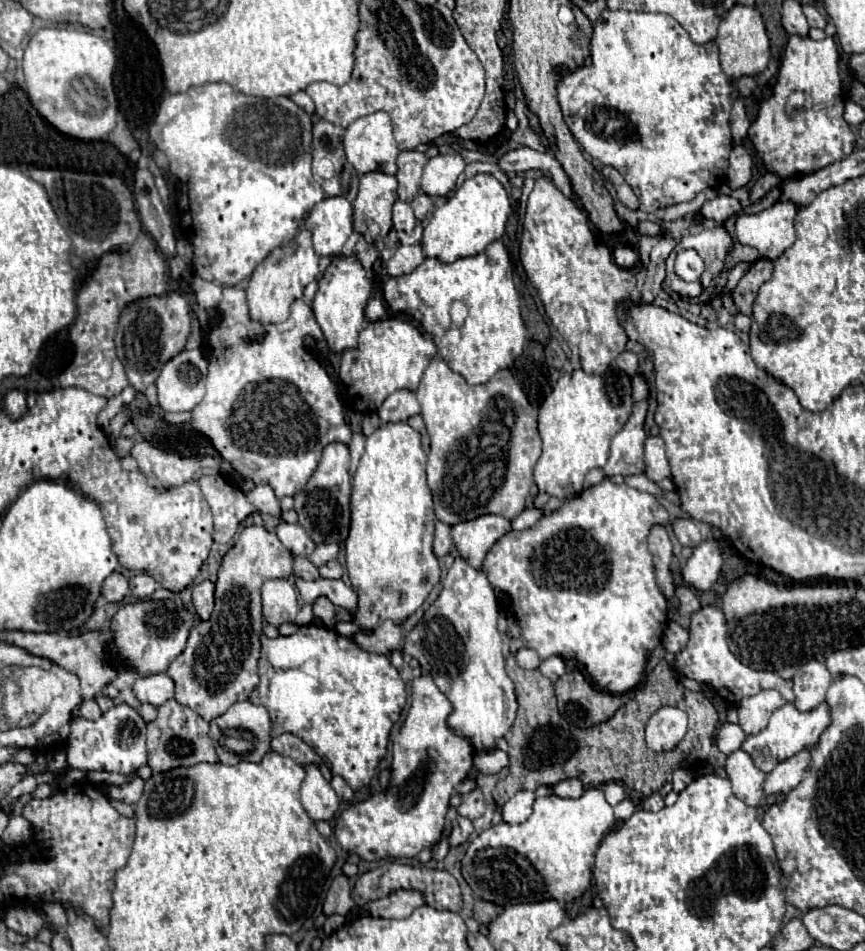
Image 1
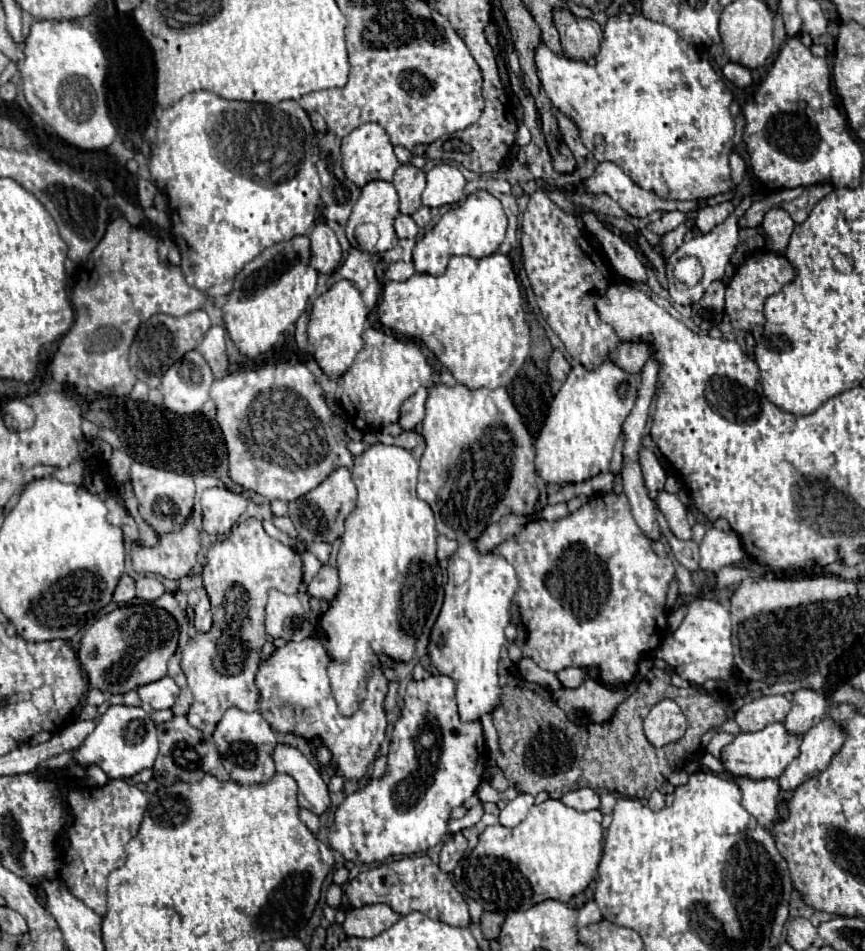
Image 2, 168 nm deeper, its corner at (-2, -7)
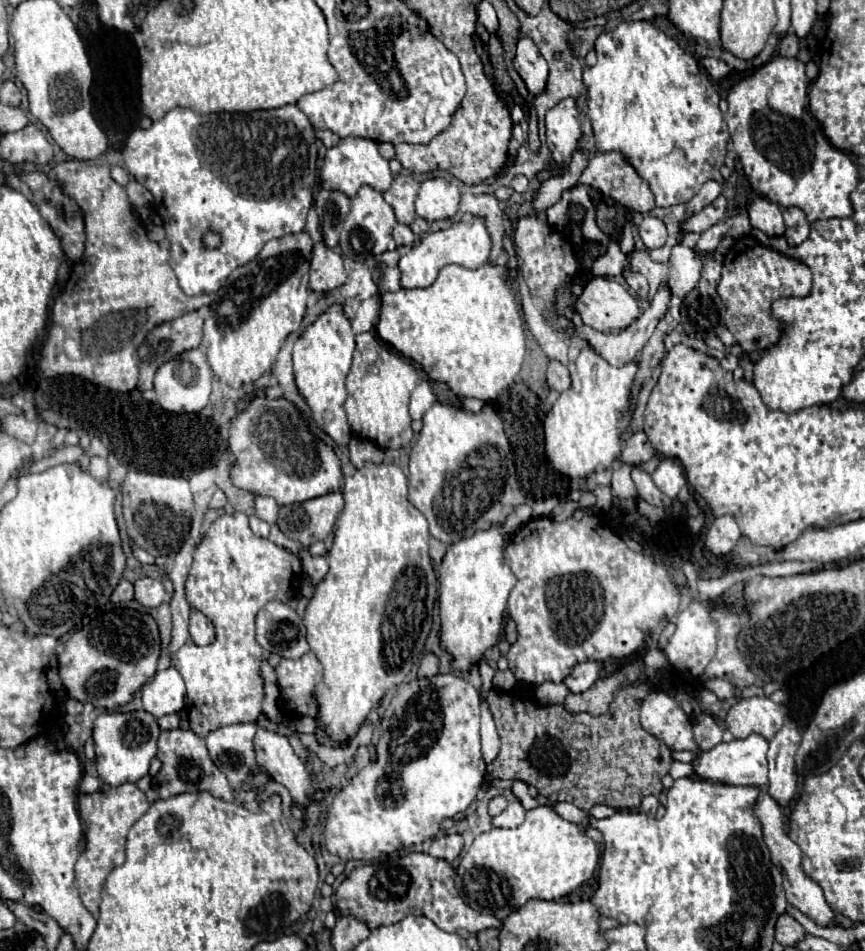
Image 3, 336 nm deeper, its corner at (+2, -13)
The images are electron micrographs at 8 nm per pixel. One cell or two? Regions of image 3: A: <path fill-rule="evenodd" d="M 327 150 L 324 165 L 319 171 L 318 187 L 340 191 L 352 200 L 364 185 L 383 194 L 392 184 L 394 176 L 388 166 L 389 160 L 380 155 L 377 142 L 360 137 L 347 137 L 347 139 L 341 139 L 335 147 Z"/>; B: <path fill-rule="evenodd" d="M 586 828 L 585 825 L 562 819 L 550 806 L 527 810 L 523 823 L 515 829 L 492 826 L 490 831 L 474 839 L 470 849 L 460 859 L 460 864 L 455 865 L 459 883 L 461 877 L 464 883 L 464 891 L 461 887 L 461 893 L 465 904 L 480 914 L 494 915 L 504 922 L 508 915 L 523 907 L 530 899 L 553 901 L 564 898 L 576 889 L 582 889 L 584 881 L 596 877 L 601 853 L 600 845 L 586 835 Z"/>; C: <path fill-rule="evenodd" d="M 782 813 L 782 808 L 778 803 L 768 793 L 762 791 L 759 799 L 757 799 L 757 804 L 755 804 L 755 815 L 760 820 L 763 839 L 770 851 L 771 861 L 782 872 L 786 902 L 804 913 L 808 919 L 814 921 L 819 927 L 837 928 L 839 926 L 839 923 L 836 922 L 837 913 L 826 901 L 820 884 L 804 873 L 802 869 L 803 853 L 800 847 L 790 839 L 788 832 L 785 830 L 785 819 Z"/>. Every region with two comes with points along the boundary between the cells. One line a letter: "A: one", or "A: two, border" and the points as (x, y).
A: one
B: one
C: one

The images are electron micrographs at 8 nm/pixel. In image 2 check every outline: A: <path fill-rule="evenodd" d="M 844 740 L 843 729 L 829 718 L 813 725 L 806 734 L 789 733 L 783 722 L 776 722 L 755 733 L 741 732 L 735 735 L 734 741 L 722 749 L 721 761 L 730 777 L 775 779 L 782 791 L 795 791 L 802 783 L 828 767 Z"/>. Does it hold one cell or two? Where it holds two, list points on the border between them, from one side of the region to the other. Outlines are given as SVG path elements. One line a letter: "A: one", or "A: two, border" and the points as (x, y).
A: two, border (803, 734), (799, 744), (799, 753), (783, 769), (777, 779)

